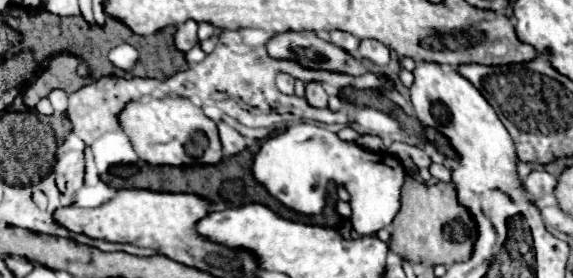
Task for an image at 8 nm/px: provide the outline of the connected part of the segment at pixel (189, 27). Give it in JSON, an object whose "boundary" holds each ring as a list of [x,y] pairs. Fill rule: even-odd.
{"boundary":[[[194,20],[184,22],[182,26],[178,26],[178,32],[174,37],[174,44],[178,50],[188,52],[198,42],[197,37],[198,24]]]}

